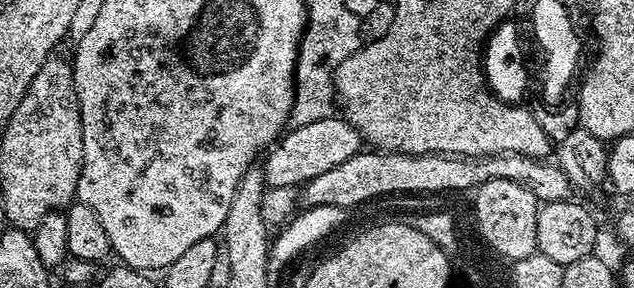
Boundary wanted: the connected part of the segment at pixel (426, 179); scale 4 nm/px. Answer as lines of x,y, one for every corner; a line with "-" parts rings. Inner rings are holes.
366,150
354,155
345,165
337,169
329,169
329,173
321,173
321,177
313,177
302,188
301,194
308,208
315,206
339,206
354,209
370,199
379,199
382,195
419,195
424,191
431,195
434,191
467,191
478,189
483,183
493,179
507,179
511,183
522,183
543,203
552,203
558,199
566,199
572,194
573,188
567,179
567,174
554,162
547,163
543,159
529,159
523,155
499,155
496,157
456,157
454,155
401,155
398,153
376,153

